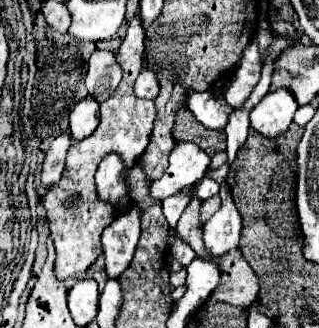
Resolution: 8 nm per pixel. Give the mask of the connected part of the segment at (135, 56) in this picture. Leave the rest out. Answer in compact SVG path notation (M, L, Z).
M135 17L129 23L127 35L125 35L125 39L119 47L119 53L117 53L117 63L123 69L123 79L121 79L117 91L113 93L113 97L107 99L105 103L101 103L99 127L87 139L77 141L69 147L61 181L55 183L43 199L47 219L49 219L51 239L55 243L55 253L57 253L55 275L61 281L65 281L71 275L83 273L99 257L101 233L115 219L115 211L107 203L99 201L97 193L95 193L95 169L97 169L99 161L109 151L117 151L117 153L125 155L123 157L125 165L137 163L149 143L149 135L151 135L153 121L155 121L155 105L153 105L153 101L137 99L133 95L133 83L143 67L143 49L145 49L143 27L141 27L139 17Z

